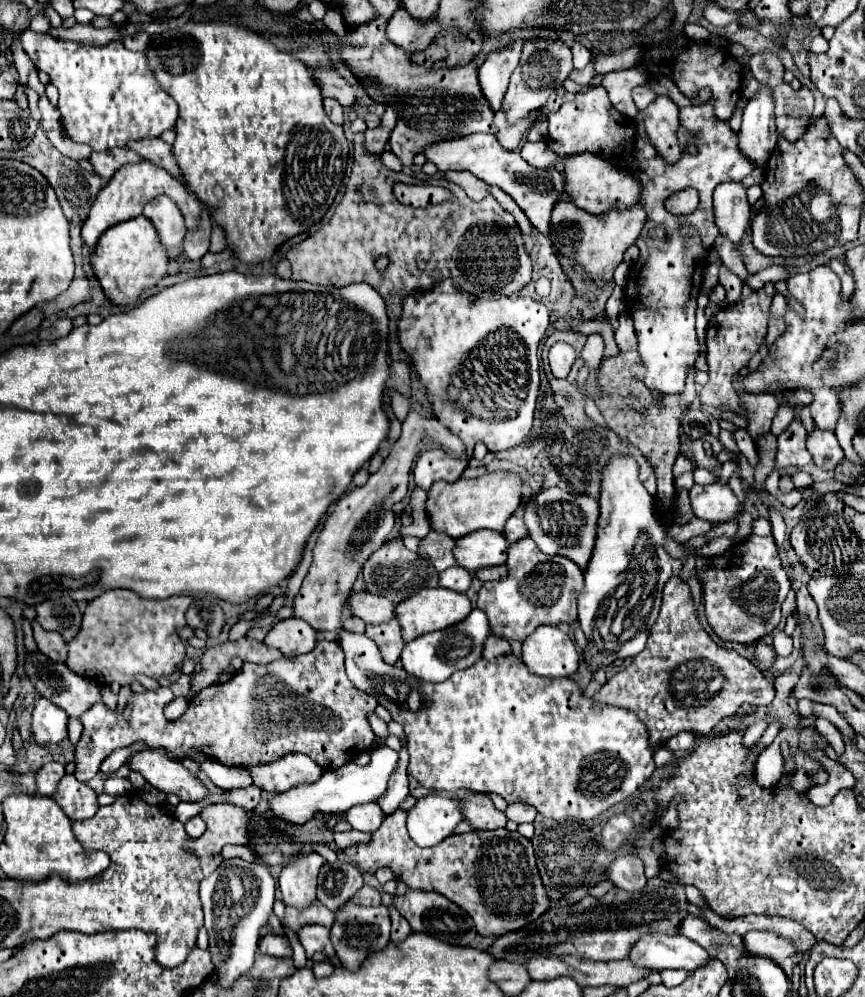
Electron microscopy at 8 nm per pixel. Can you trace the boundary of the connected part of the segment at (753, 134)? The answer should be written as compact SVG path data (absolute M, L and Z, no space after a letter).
M760 85L758 95L746 103L744 121L738 133L738 145L748 161L762 167L776 149L776 143L778 135L774 121L774 99L770 89Z

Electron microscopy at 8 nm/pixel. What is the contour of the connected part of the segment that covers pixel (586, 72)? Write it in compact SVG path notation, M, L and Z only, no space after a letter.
M590 61L590 65L586 67L586 69L574 69L570 75L568 75L568 79L572 79L574 83L578 83L578 85L586 85L590 79L594 77L594 61Z

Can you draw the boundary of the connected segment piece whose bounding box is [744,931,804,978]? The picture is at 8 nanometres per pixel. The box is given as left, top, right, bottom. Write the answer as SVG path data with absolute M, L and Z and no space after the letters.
M750 931L744 937L744 945L752 955L768 957L776 961L786 971L789 978L792 977L794 967L802 961L802 955L804 955L796 951L796 947L792 945L788 937L776 935L772 931Z

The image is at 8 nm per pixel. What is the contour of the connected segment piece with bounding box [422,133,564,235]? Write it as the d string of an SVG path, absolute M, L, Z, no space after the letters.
M474 133L468 137L456 137L448 141L436 141L432 145L426 145L422 149L428 161L432 161L438 171L470 171L478 179L486 181L488 185L498 185L502 191L506 191L518 207L526 213L532 227L536 227L540 233L550 233L550 213L554 203L560 199L560 193L564 191L562 175L556 169L536 169L528 165L516 151L504 149L494 135L488 133Z

